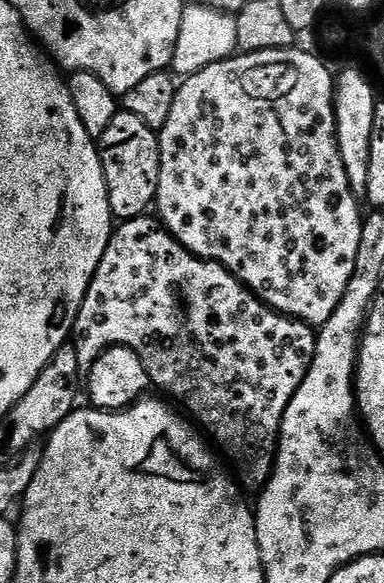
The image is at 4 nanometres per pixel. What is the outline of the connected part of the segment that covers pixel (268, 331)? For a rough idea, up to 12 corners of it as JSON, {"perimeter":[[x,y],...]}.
{"perimeter":[[157,218],[115,226],[72,346],[183,403],[245,490],[315,328]]}

